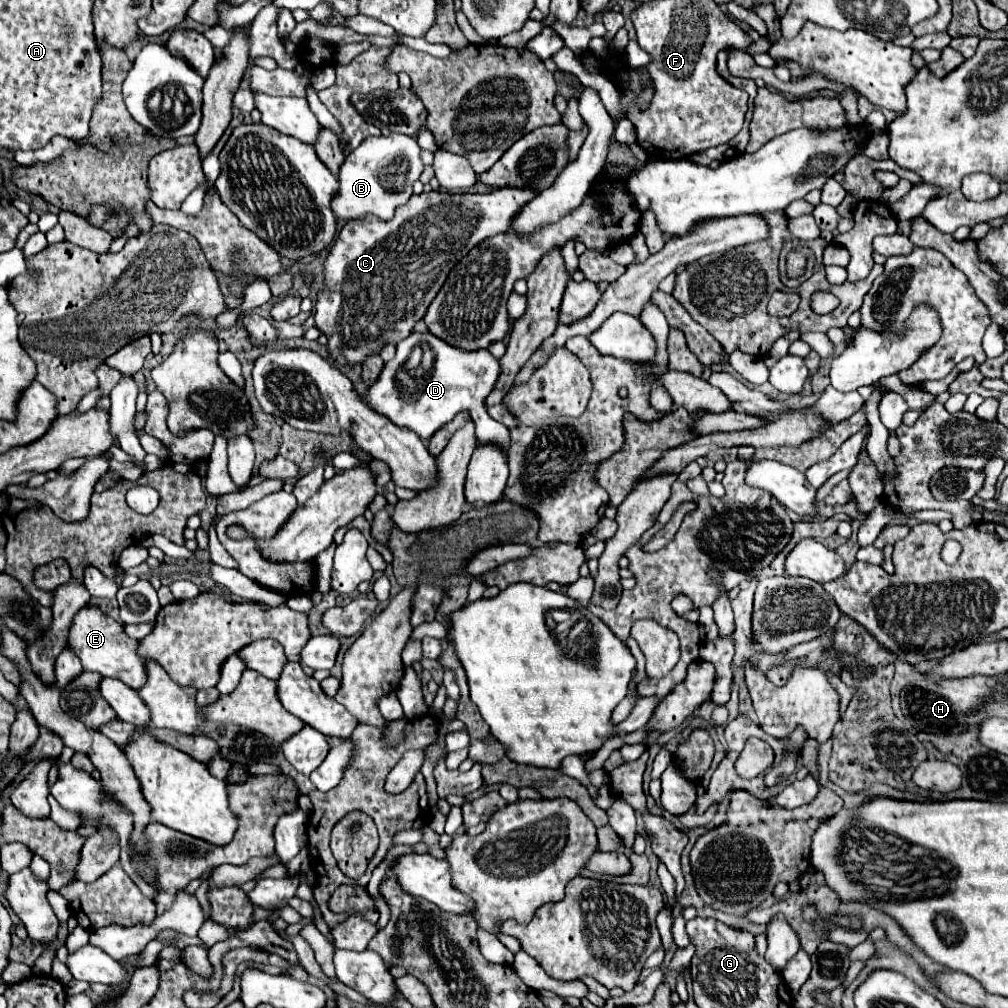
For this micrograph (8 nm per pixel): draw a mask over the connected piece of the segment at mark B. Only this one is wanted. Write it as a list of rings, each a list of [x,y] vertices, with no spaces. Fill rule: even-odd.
[[[389,134],[389,136],[367,136],[359,148],[355,148],[343,162],[341,172],[339,172],[339,194],[333,200],[333,212],[339,220],[345,218],[361,218],[365,214],[375,214],[383,220],[389,220],[395,212],[397,206],[405,204],[413,190],[413,182],[419,180],[423,172],[423,162],[421,162],[421,148],[417,144],[415,138],[405,136],[405,134]],[[411,154],[411,168],[409,168],[409,182],[405,182],[405,186],[401,190],[393,188],[385,188],[383,180],[385,180],[385,172],[387,168],[397,162],[401,156]],[[393,190],[393,192],[391,192]]]

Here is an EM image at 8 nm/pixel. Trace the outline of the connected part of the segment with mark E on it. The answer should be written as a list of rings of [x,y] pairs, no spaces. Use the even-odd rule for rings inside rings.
[[[85,606],[83,610],[79,610],[69,630],[69,648],[79,656],[85,670],[99,672],[109,678],[117,678],[133,690],[139,690],[147,682],[145,660],[137,654],[137,644],[139,640],[129,638],[125,634],[123,624],[115,622],[113,618],[105,616],[99,608],[93,606]]]

